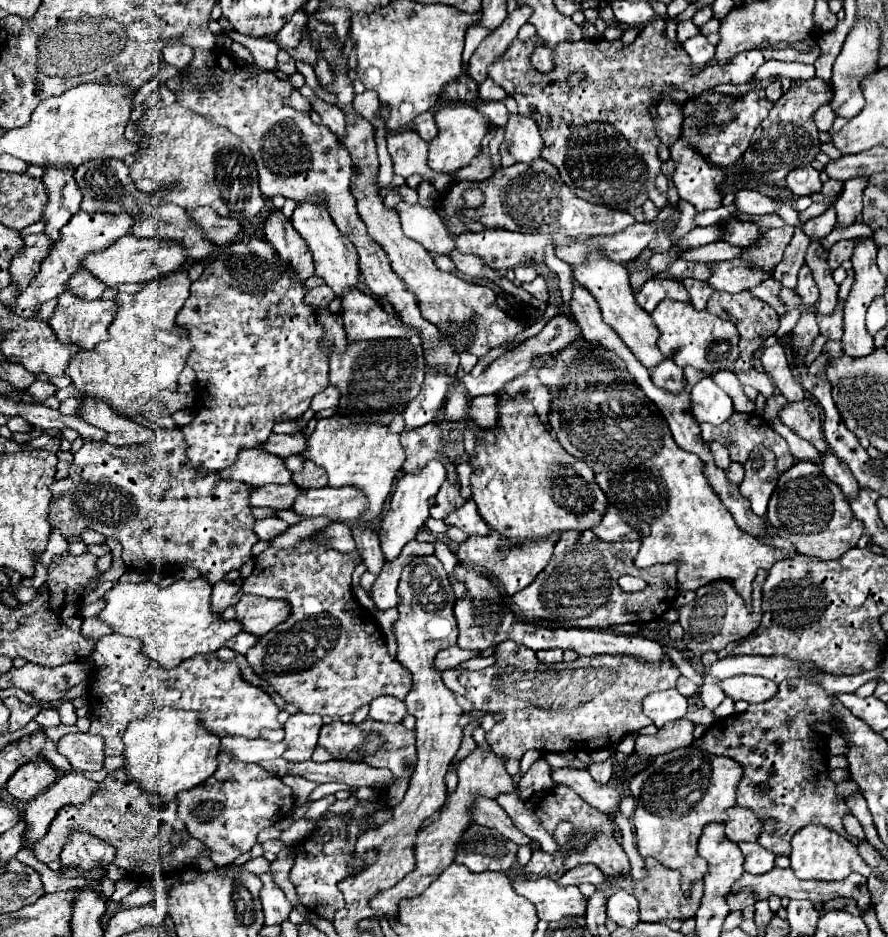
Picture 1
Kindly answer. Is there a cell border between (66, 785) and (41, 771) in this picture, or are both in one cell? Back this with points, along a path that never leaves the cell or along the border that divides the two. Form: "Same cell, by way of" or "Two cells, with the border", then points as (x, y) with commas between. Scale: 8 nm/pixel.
Two cells, with the border (22, 805), (45, 792), (49, 786), (52, 786), (58, 780), (60, 774)

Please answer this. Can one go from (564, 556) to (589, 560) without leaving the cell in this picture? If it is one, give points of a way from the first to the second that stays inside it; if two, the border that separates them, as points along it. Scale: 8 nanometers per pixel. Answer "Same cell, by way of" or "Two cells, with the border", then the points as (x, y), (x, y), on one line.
Same cell, by way of (577, 562)

